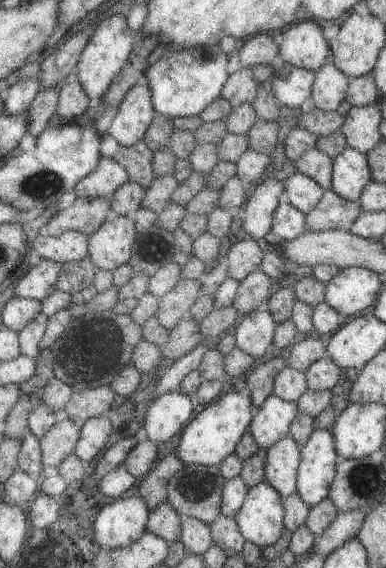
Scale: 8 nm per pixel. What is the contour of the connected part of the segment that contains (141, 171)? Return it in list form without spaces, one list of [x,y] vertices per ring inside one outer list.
[[[142,139],[127,147],[118,146],[110,158],[126,171],[127,182],[135,182],[143,189],[150,186],[155,176],[152,172],[152,151]]]

